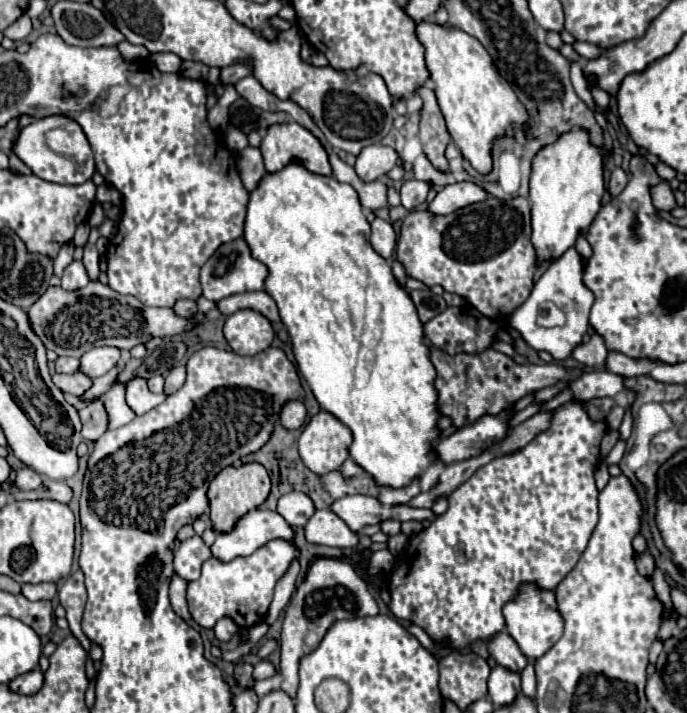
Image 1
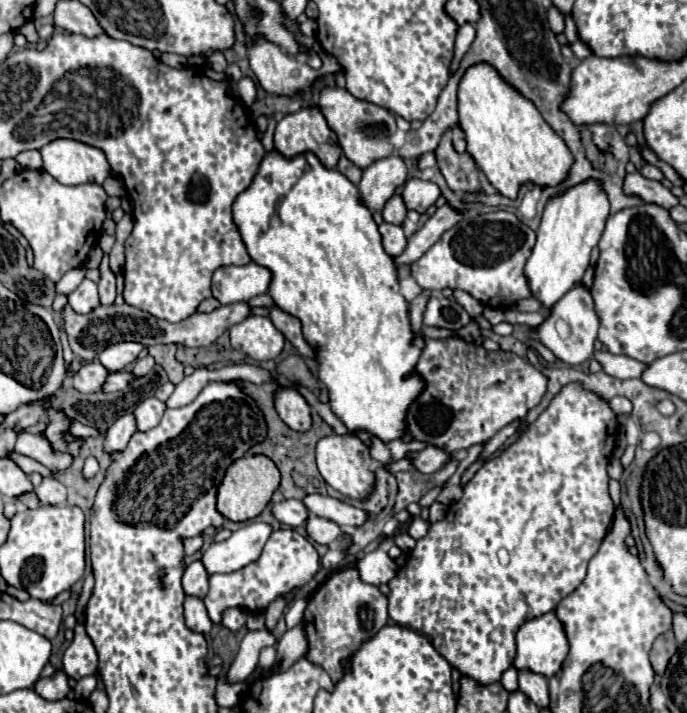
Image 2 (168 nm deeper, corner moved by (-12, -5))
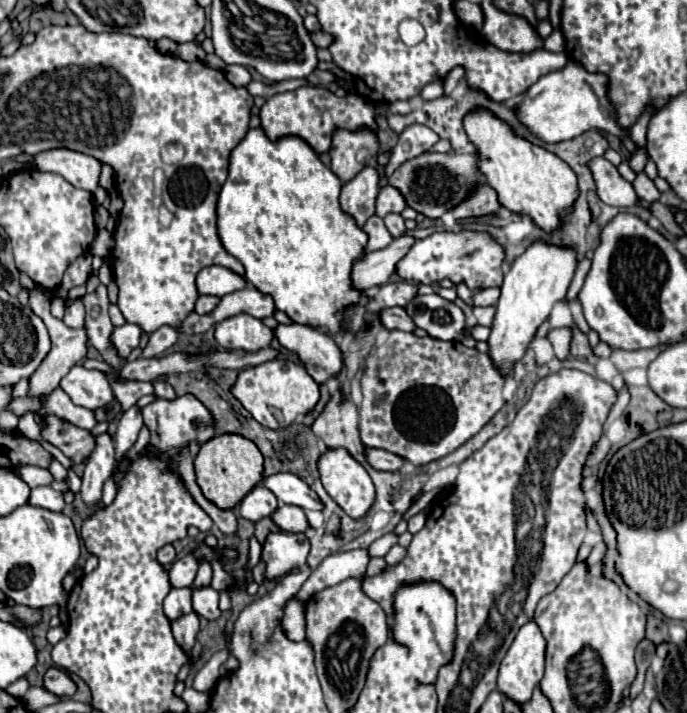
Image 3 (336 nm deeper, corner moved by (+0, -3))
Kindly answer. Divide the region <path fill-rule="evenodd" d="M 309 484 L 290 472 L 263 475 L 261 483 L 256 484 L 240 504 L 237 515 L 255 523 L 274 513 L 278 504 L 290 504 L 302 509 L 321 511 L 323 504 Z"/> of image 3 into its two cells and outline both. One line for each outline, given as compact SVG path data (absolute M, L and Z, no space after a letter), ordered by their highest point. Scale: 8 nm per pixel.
M278 472L271 476L263 475L261 485L268 488L281 504L290 504L311 511L322 510L323 504L316 492L296 474Z
M258 483L244 496L243 500L240 500L236 511L240 517L255 523L262 520L262 518L270 517L278 504L279 500L277 500L276 496L269 492L264 485Z

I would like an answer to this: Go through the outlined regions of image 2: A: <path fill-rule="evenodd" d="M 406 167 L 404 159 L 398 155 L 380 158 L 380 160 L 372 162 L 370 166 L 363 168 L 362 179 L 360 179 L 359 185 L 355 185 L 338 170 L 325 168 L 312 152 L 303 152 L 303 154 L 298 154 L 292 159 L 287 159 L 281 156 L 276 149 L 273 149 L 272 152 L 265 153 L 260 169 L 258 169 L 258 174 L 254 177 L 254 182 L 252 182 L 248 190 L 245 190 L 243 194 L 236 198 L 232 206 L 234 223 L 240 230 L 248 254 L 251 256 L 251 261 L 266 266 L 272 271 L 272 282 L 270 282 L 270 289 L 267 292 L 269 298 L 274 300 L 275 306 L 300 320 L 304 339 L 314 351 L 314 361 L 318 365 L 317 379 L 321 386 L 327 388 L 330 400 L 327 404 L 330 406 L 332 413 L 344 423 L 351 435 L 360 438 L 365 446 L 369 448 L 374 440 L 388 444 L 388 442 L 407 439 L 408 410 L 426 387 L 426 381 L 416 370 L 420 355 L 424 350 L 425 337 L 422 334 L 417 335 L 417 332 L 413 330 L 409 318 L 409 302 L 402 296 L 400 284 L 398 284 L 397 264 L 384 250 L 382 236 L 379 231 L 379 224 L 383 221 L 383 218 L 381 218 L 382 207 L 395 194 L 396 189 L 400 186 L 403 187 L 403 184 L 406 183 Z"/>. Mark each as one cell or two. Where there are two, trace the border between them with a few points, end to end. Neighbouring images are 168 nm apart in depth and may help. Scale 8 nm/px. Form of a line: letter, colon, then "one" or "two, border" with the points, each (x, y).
A: two, border (357, 185), (363, 204), (371, 212), (373, 219), (378, 224)

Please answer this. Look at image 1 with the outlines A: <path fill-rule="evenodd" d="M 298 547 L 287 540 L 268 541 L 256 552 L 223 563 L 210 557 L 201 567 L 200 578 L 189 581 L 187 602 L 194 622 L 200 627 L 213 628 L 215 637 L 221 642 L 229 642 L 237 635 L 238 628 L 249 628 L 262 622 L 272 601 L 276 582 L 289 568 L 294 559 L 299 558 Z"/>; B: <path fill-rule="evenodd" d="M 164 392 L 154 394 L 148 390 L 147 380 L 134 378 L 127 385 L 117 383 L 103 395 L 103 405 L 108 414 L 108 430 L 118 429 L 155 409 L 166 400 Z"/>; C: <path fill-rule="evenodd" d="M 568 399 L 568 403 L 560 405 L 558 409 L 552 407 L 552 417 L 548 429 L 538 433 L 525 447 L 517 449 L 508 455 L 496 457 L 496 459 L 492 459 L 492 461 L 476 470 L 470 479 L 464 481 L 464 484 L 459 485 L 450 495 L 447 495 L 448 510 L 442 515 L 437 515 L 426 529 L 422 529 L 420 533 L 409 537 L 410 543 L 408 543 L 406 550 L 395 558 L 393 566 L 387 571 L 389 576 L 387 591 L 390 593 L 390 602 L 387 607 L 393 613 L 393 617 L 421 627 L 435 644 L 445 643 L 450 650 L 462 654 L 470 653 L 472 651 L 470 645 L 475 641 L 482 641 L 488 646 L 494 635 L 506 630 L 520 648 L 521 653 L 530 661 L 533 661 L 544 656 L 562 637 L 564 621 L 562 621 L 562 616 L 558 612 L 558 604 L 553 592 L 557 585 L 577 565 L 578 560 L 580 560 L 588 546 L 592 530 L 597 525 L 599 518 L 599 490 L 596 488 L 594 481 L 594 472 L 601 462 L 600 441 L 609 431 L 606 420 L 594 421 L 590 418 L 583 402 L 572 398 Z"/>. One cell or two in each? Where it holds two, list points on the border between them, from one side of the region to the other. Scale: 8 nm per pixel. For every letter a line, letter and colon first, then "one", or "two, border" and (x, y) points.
A: two, border (239, 627), (226, 615), (222, 616), (213, 625), (213, 628)
B: two, border (125, 386), (124, 400), (136, 416)
C: two, border (552, 592), (532, 583), (524, 583), (517, 594), (502, 608), (505, 629)

